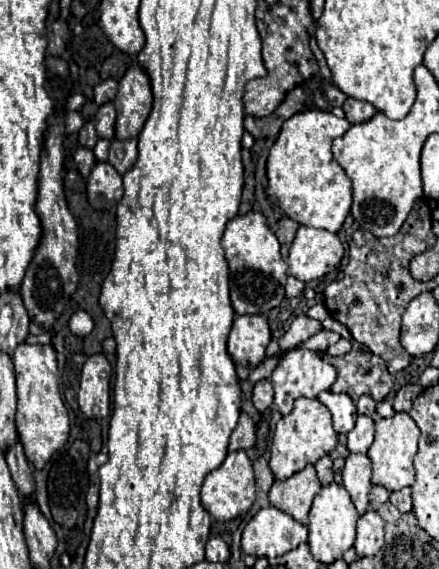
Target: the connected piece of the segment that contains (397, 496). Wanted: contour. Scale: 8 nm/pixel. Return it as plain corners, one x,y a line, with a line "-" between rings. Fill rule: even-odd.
405,487
405,489
399,489
399,491
393,491
391,493
391,499
389,499
401,513
409,513
411,511
411,487

